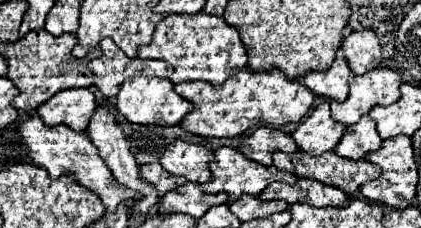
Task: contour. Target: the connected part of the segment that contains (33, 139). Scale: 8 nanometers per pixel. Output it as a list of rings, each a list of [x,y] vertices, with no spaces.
[[[29,117],[27,121],[23,121],[19,125],[19,133],[27,141],[29,157],[33,159],[35,165],[47,169],[53,179],[61,177],[61,175],[73,175],[73,179],[79,185],[91,189],[97,197],[101,197],[107,211],[115,211],[117,205],[125,201],[125,197],[135,199],[135,201],[141,197],[141,193],[135,193],[133,189],[125,189],[123,185],[119,185],[115,181],[111,169],[103,163],[103,159],[97,153],[97,147],[89,141],[89,137],[85,133],[77,133],[77,131],[69,129],[67,125],[47,127],[39,117]]]

